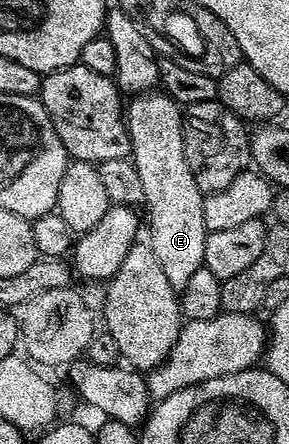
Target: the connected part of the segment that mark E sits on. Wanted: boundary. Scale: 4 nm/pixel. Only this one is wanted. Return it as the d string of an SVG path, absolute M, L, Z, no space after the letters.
M138 93L125 104L126 132L130 134L130 150L144 185L144 211L150 214L150 248L164 269L164 277L176 289L184 288L192 273L204 266L204 241L208 234L204 225L203 191L192 181L192 169L184 157L182 136L183 108L165 93Z

